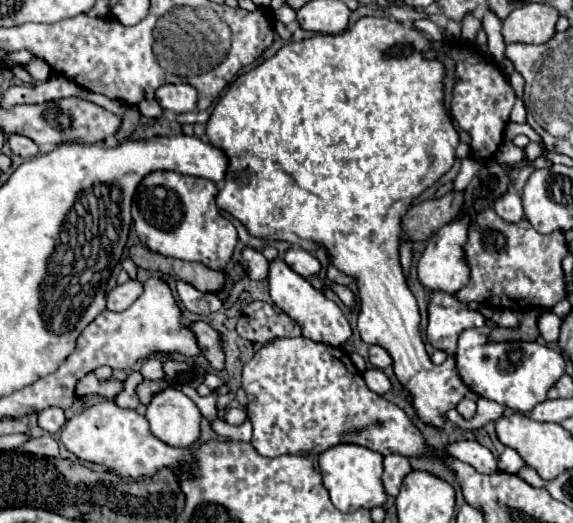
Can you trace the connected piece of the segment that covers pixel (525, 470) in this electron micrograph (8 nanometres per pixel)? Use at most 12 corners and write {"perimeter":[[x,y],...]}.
{"perimeter":[[524,464],[518,472],[530,486],[542,488],[546,482],[534,468]]}

